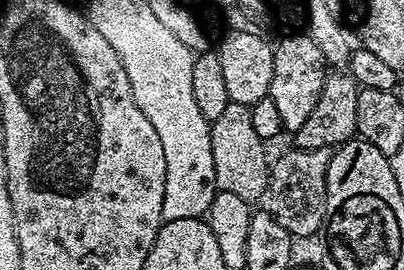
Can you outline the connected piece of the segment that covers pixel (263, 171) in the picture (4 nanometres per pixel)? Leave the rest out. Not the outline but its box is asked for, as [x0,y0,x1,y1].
[211,102,269,201]

